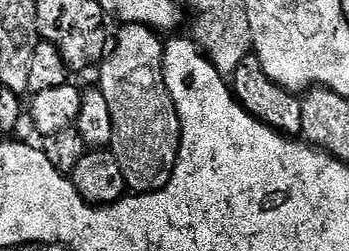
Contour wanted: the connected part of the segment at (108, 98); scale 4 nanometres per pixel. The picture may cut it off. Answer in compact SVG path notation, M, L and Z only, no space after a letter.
M125 24L114 48L99 64L100 77L98 90L104 94L104 101L111 111L112 141L109 150L117 158L120 171L124 174L127 190L133 194L150 194L159 191L171 180L175 171L175 163L179 155L179 143L182 140L177 102L167 91L167 83L163 75L163 38L147 25Z

